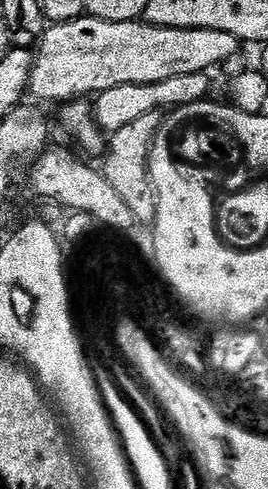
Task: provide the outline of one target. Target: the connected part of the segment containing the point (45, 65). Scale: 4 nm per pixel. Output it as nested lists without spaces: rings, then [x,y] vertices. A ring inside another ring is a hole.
[[[93,17],[73,19],[67,23],[55,23],[47,26],[42,32],[41,40],[36,48],[34,57],[34,68],[30,70],[30,81],[28,84],[29,94],[35,95],[38,99],[60,99],[59,101],[73,100],[75,97],[94,97],[99,91],[116,89],[116,85],[148,85],[156,81],[168,81],[168,77],[184,77],[184,73],[200,73],[201,71],[213,72],[213,67],[221,68],[233,55],[239,54],[240,40],[232,37],[232,33],[224,33],[220,29],[180,29],[179,27],[154,27],[145,21],[132,23],[113,23]]]

